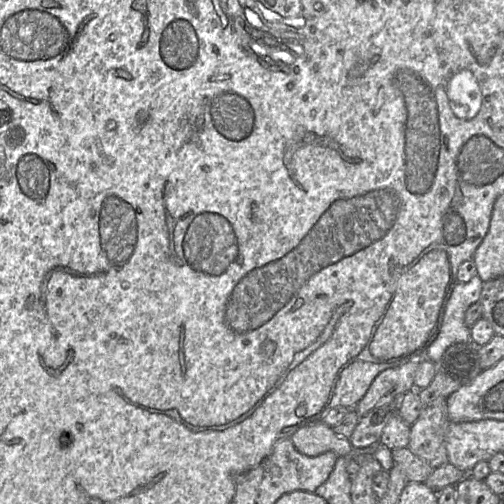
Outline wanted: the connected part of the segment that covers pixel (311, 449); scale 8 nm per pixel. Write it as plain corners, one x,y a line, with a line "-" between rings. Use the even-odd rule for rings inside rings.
322,421
301,427
290,439
297,451
306,456
318,456
332,451
338,457
349,457
357,452
349,439
340,437

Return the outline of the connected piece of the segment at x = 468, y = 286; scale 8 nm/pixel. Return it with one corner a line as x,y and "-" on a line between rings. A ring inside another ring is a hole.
479,275
468,282
457,282
447,302
440,330
424,352
424,357
438,362
448,347
472,341
470,328
465,324
465,313
480,299
483,281

